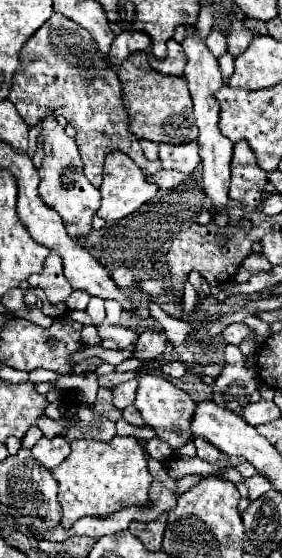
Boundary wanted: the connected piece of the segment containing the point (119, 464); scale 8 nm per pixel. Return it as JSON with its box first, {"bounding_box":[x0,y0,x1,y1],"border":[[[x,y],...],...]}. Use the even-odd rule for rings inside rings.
{"bounding_box":[52,437,152,529],"border":[[[114,437],[110,443],[80,439],[70,443],[72,453],[52,471],[58,481],[58,503],[62,509],[62,527],[70,529],[82,517],[108,517],[124,507],[146,507],[148,505],[148,489],[152,483],[152,475],[148,473],[148,463],[144,457],[144,449],[138,445],[134,437]]]}

